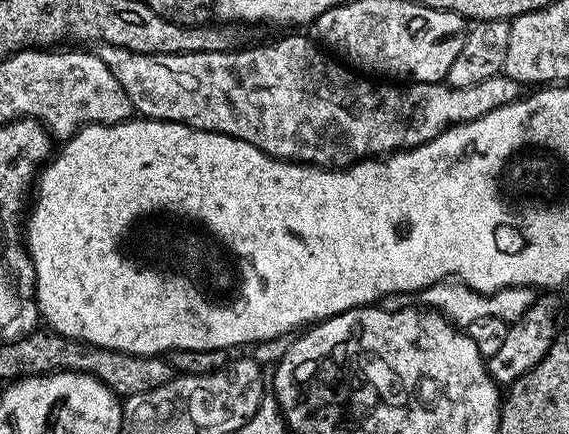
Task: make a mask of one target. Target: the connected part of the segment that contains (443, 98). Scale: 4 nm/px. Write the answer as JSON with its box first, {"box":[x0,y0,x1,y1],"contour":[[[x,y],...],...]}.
{"box":[98,33,521,167],"contour":[[[287,33],[284,39],[279,39],[276,43],[267,43],[264,47],[251,47],[248,51],[244,49],[232,49],[230,51],[222,51],[221,53],[181,53],[180,55],[146,55],[145,53],[133,53],[129,49],[124,47],[114,47],[108,43],[102,44],[98,48],[98,55],[101,57],[101,61],[105,61],[105,65],[109,65],[109,71],[113,73],[113,77],[117,77],[117,81],[121,85],[121,89],[125,89],[125,93],[129,97],[132,108],[144,119],[164,119],[170,123],[184,123],[189,125],[193,129],[201,129],[202,131],[216,131],[217,133],[225,133],[229,137],[237,137],[241,141],[249,141],[249,145],[257,145],[257,149],[261,149],[266,155],[272,155],[275,159],[290,159],[292,163],[310,163],[313,167],[349,167],[353,163],[359,162],[360,159],[366,159],[368,157],[382,157],[392,151],[406,151],[408,147],[420,147],[422,143],[428,143],[433,141],[433,137],[437,137],[446,127],[455,127],[458,123],[468,123],[473,121],[477,117],[481,117],[485,113],[489,113],[493,109],[497,109],[501,105],[506,103],[512,103],[517,98],[520,98],[521,87],[520,84],[515,83],[508,75],[502,73],[489,77],[485,81],[481,81],[477,85],[469,85],[468,87],[448,87],[446,82],[440,81],[437,83],[412,83],[408,82],[406,85],[392,85],[387,81],[376,81],[371,77],[364,77],[362,74],[356,73],[352,68],[344,65],[338,58],[332,57],[314,38],[308,37],[306,34],[303,35],[291,35],[295,33]]]}

